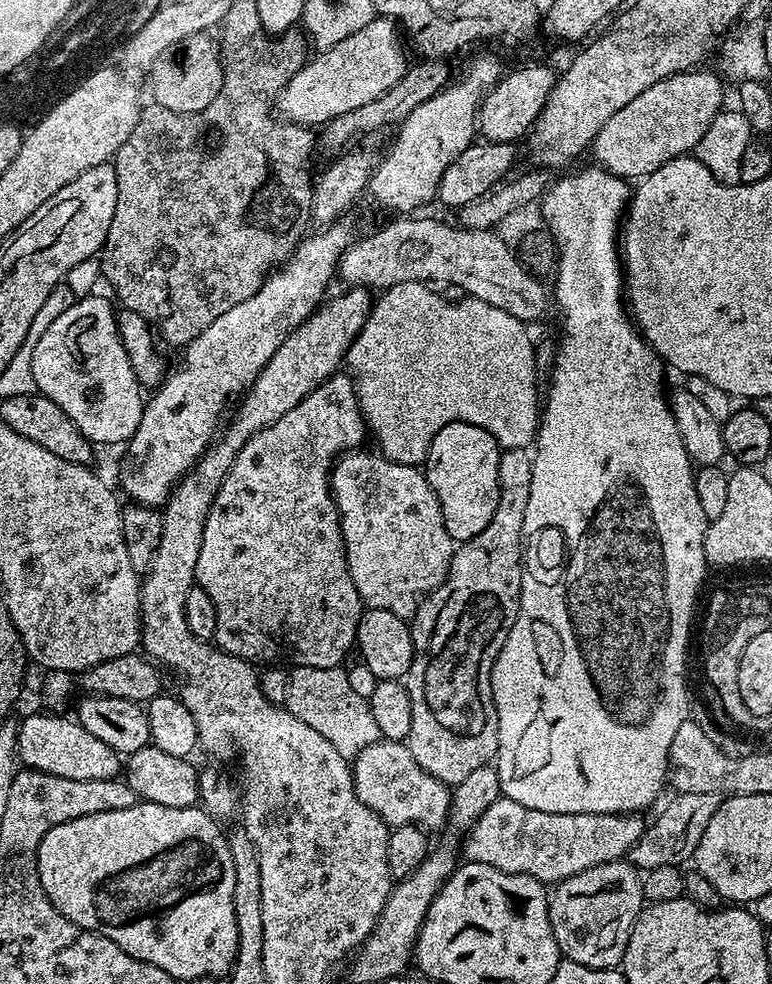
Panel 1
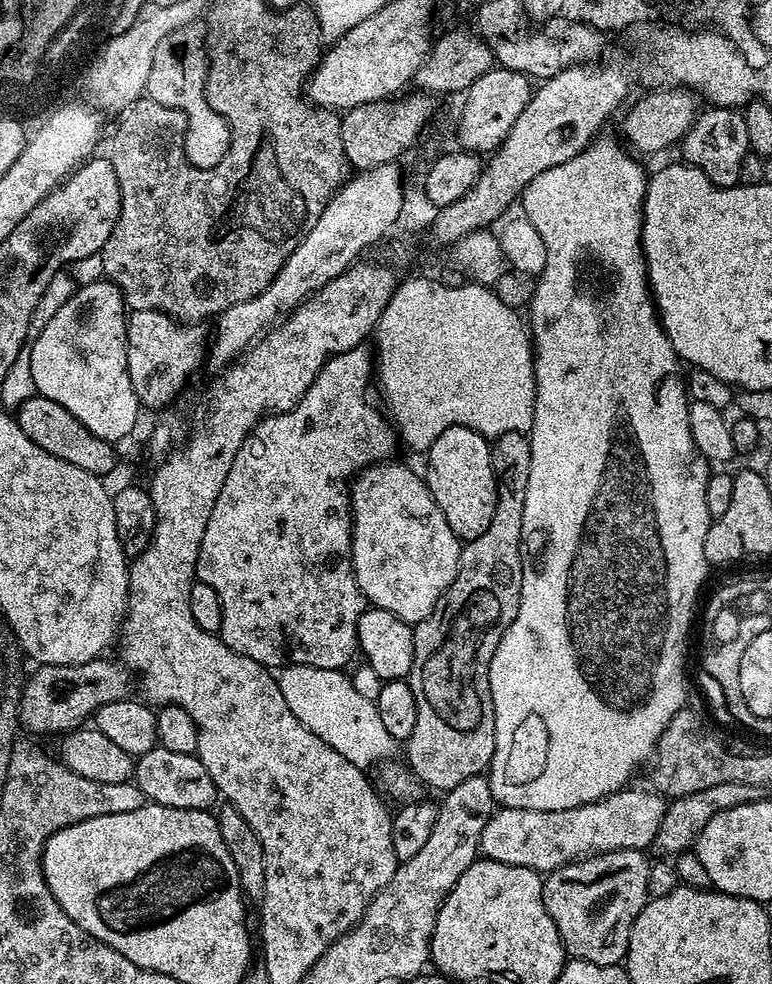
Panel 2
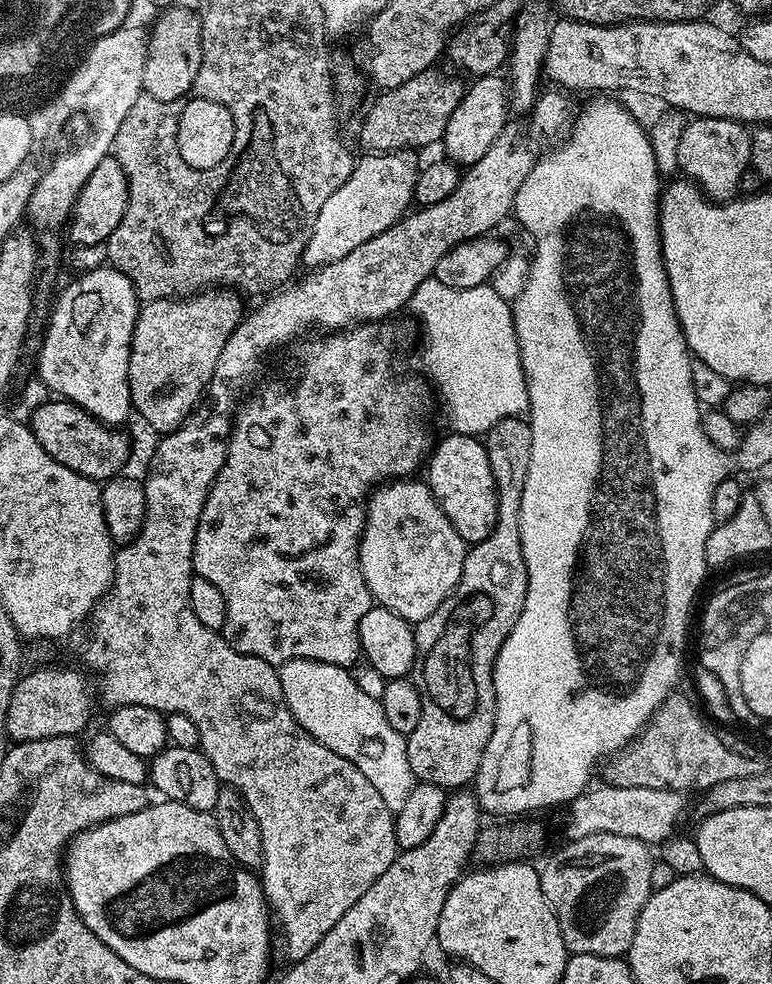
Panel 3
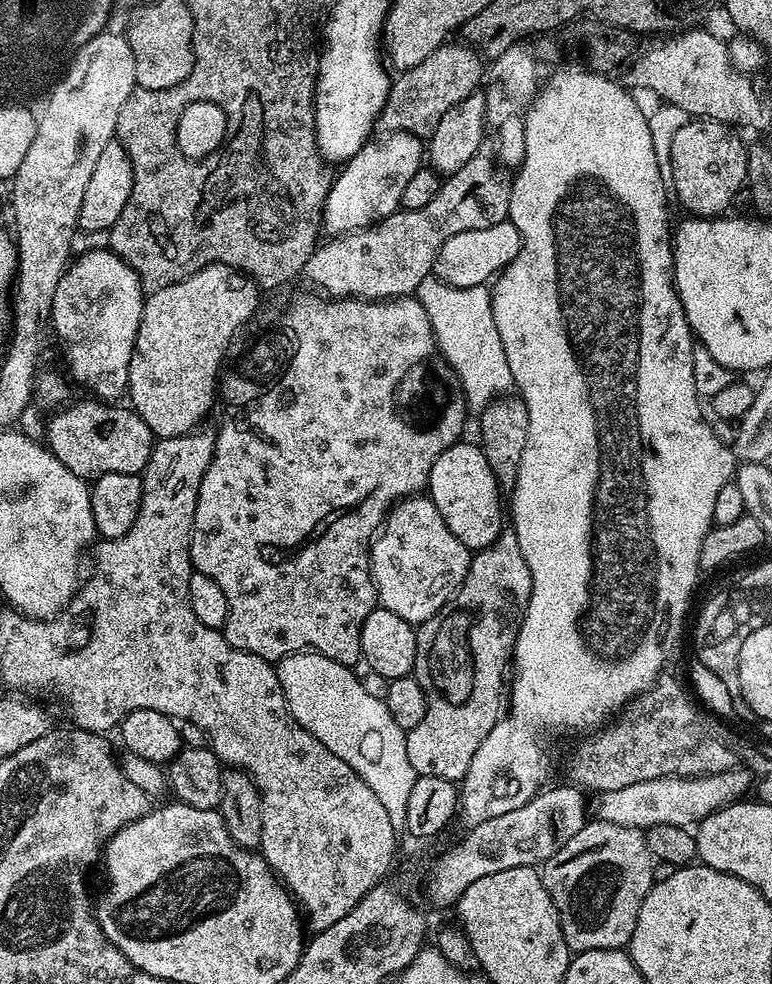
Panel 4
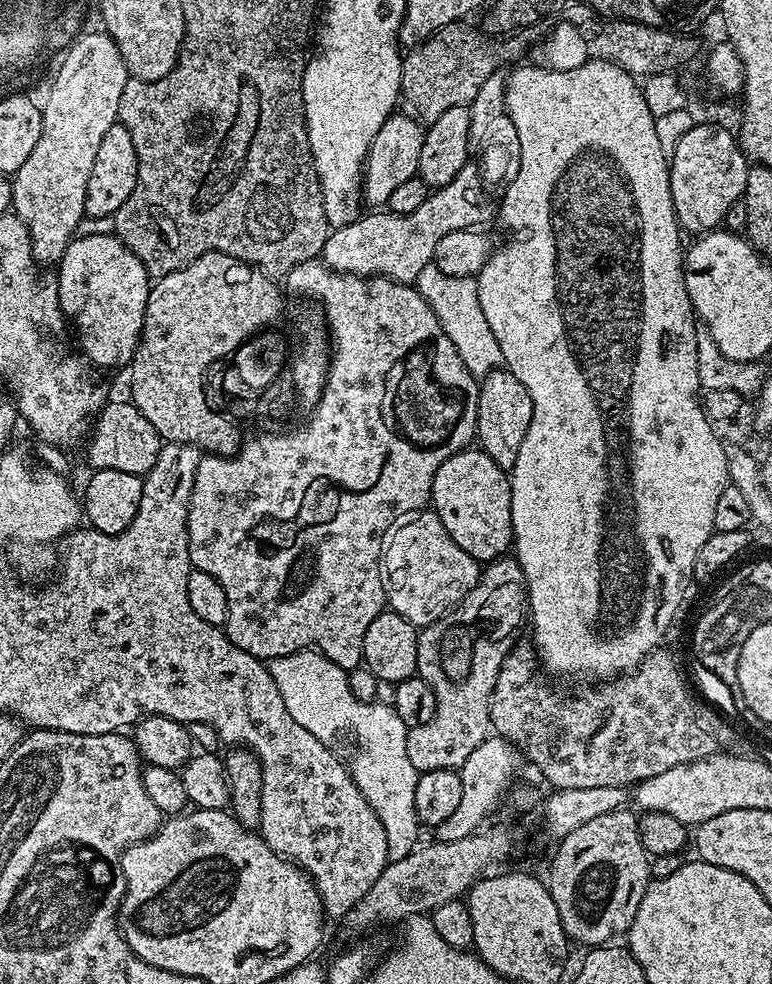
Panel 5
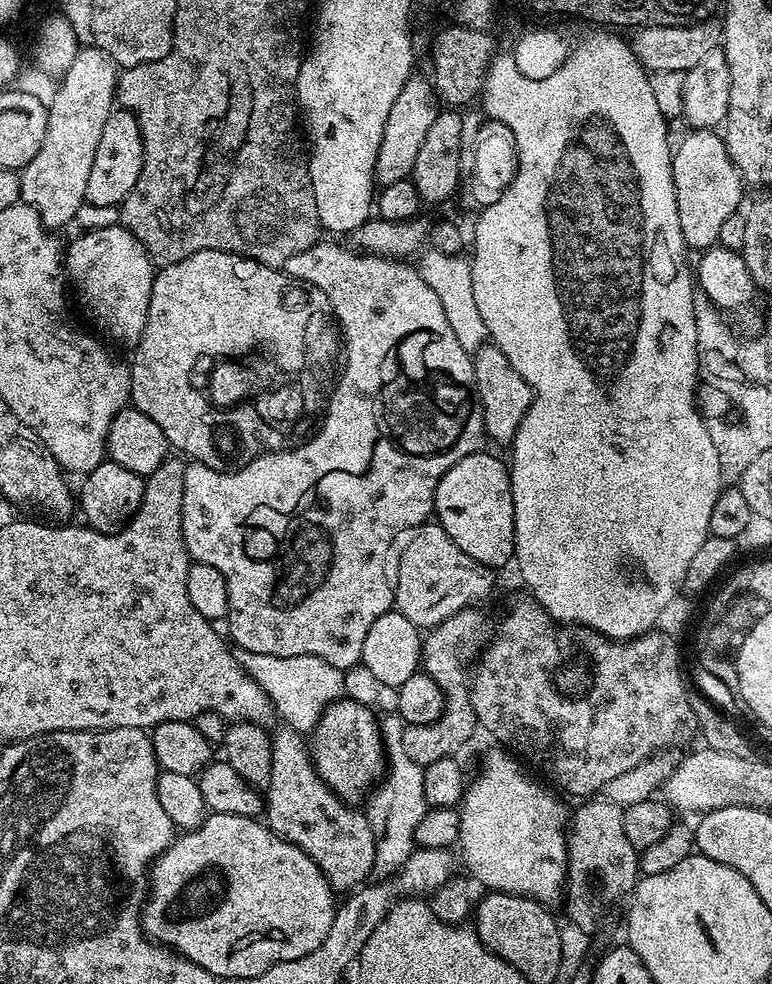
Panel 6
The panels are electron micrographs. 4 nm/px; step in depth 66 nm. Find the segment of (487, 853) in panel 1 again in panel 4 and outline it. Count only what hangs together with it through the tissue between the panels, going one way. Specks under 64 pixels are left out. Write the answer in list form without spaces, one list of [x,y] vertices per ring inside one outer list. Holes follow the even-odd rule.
[[[737,766],[729,772],[709,776],[663,776],[646,782],[634,782],[634,786],[622,786],[622,790],[599,793],[594,812],[606,822],[618,826],[636,827],[647,830],[654,826],[678,826],[691,829],[727,804],[737,803],[744,792],[753,787],[754,776],[747,767]]]

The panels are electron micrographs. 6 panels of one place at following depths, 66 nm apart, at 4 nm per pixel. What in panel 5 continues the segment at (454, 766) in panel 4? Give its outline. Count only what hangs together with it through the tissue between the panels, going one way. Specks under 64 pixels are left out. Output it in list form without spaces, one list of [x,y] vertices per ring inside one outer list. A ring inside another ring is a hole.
[[[501,558],[483,565],[480,581],[446,615],[435,620],[433,624],[423,625],[422,631],[416,637],[418,642],[416,671],[430,686],[430,690],[434,690],[436,713],[428,724],[408,729],[406,754],[417,772],[447,768],[459,770],[466,762],[466,758],[470,758],[470,754],[478,750],[480,743],[489,739],[492,723],[490,702],[496,679],[502,668],[502,662],[512,650],[514,643],[512,635],[519,630],[523,620],[525,623],[528,611],[528,583],[522,566],[515,558]]]

